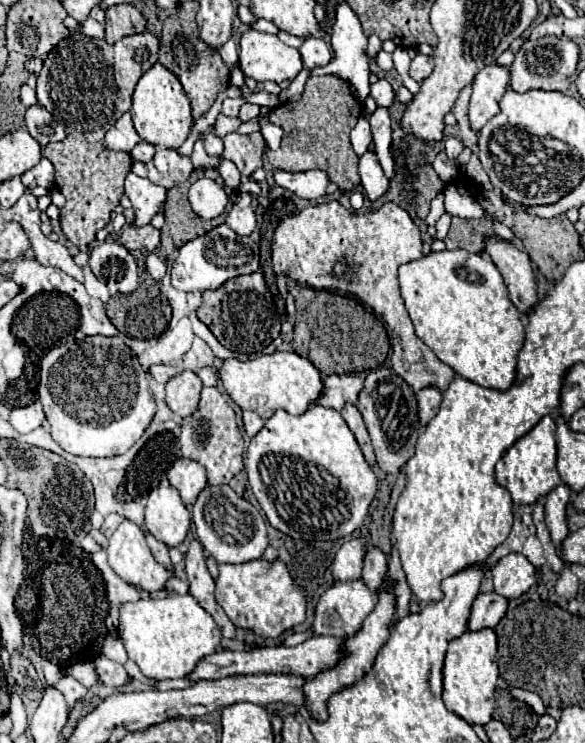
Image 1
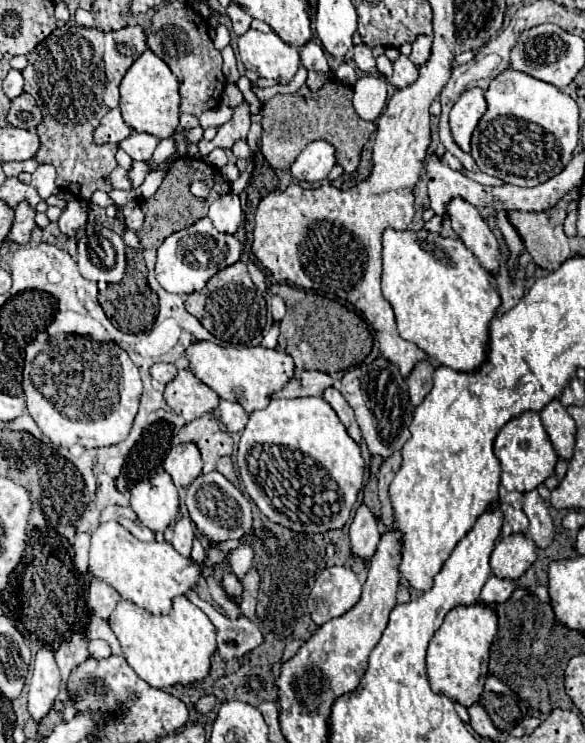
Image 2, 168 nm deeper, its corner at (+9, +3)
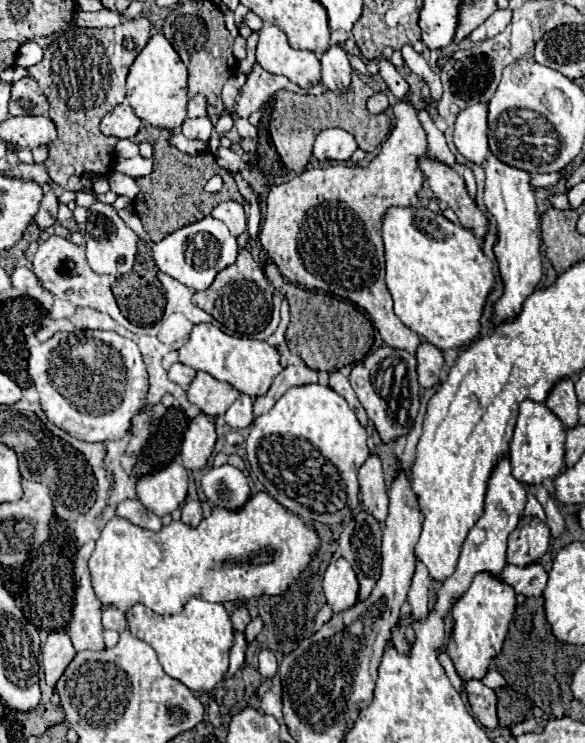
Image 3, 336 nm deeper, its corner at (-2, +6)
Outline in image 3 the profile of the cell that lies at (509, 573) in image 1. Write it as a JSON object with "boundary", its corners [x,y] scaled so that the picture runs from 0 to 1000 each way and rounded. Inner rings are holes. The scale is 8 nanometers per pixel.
{"boundary":[[[892,696],[885,709],[868,723],[865,755],[882,763],[903,763],[930,744],[940,734],[940,712],[916,696]]]}

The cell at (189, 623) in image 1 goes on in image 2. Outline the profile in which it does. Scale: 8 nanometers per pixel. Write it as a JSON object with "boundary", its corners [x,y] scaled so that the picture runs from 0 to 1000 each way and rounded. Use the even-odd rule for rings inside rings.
{"boundary":[[[303,802],[296,808],[296,818],[285,829],[262,829],[262,826],[248,824],[244,818],[238,818],[234,813],[227,813],[221,808],[207,808],[200,813],[200,818],[193,821],[186,840],[190,840],[190,848],[197,851],[197,856],[207,867],[207,875],[210,875],[217,894],[255,923],[262,923],[262,926],[289,926],[289,923],[303,923],[303,921],[323,923],[330,918],[354,913],[357,899],[361,899],[361,883],[371,875],[371,864],[368,864],[371,848],[361,840],[361,834],[354,832],[354,826],[347,821],[340,821],[330,810],[323,810],[316,802]]]}

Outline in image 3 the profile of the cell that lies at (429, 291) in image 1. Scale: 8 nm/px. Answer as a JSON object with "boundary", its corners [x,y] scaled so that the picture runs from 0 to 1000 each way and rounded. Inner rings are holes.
{"boundary":[[[670,279],[656,292],[653,319],[660,332],[660,384],[674,402],[674,421],[697,443],[725,454],[752,472],[800,467],[821,448],[821,427],[831,402],[848,386],[844,354],[827,343],[810,314],[725,279]]]}

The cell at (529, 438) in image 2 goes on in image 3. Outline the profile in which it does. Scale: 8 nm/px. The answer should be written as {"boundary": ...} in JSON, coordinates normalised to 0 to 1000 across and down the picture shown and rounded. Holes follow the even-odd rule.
{"boundary":[[[892,540],[879,588],[872,594],[875,639],[896,653],[923,653],[930,645],[947,645],[964,629],[964,596],[968,577],[961,567],[930,542]]]}

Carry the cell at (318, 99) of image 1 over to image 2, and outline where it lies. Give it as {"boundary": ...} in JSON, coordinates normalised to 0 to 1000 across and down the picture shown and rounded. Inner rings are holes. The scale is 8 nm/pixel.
{"boundary":[[[569,108],[552,116],[542,135],[525,132],[515,124],[504,127],[470,127],[450,137],[450,180],[446,180],[446,205],[453,215],[470,229],[494,229],[515,202],[535,188],[559,188],[576,199],[576,221],[586,223],[593,234],[603,234],[617,218],[617,202],[641,175],[638,164],[617,162],[600,140],[603,118]]]}

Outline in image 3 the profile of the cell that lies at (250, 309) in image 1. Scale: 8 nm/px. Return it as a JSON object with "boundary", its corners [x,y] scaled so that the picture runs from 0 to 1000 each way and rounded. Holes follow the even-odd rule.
{"boundary":[[[410,335],[403,354],[390,357],[390,362],[379,362],[369,370],[369,378],[352,392],[338,392],[328,405],[400,451],[427,454],[441,445],[451,445],[465,429],[465,384],[421,335]]]}

